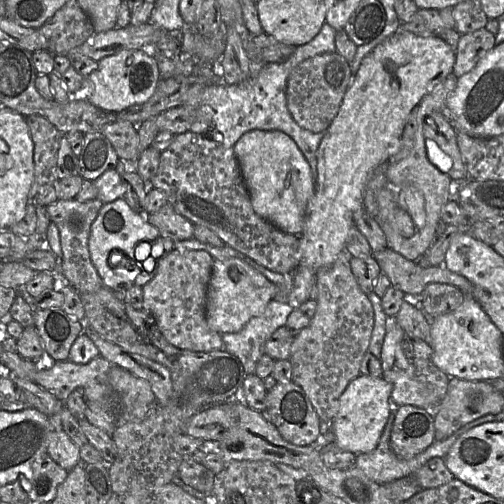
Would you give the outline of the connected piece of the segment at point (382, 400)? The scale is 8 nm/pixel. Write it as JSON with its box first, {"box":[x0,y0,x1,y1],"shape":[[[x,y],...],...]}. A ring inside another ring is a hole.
{"box":[332,374,392,455],"shape":[[[360,374],[353,379],[341,394],[338,411],[332,420],[336,445],[356,455],[372,452],[378,445],[390,415],[389,398],[391,394],[392,385],[383,377]]]}

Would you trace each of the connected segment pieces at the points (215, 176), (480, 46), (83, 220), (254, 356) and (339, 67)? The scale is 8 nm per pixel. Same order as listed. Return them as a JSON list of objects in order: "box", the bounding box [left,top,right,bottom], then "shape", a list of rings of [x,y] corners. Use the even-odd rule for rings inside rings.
[{"box":[149,131,299,274],"shape":[[[191,131],[177,134],[169,147],[161,152],[158,170],[149,188],[162,190],[168,198],[168,204],[178,214],[194,225],[210,229],[226,245],[248,256],[261,266],[281,274],[293,274],[299,266],[299,236],[280,230],[255,213],[233,147],[224,146],[208,136]]]},{"box":[452,27,496,78],"shape":[[[485,27],[460,36],[452,75],[459,78],[470,72],[496,45],[495,34]]]},{"box":[46,198,104,294],"shape":[[[96,198],[86,202],[79,202],[75,199],[57,200],[56,202],[46,206],[50,221],[56,224],[60,233],[60,242],[63,253],[62,258],[59,261],[60,278],[79,294],[94,293],[104,287],[103,281],[91,261],[88,248],[88,241],[92,224],[97,218],[97,215],[103,205],[104,204]]]},{"box":[221,299,295,375],"shape":[[[272,299],[264,312],[252,318],[242,330],[221,334],[225,350],[241,361],[246,375],[255,373],[257,362],[264,354],[265,342],[279,327],[286,324],[295,307]]]},{"box":[287,53,351,132],"shape":[[[324,53],[298,64],[287,80],[287,107],[295,122],[311,132],[325,132],[351,84],[351,65],[339,53]]]}]

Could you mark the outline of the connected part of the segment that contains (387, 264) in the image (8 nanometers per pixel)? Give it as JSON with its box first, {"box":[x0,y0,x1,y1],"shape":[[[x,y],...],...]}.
{"box":[372,247,473,297],"shape":[[[389,247],[372,252],[372,255],[392,285],[408,297],[419,296],[430,283],[453,285],[466,297],[473,297],[473,284],[466,277],[448,270],[445,266],[422,267]]]}

